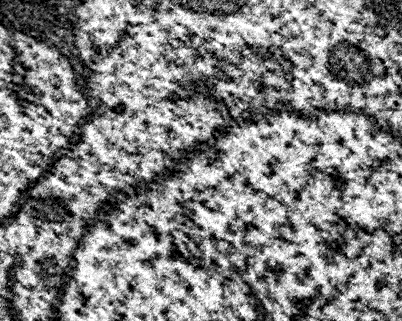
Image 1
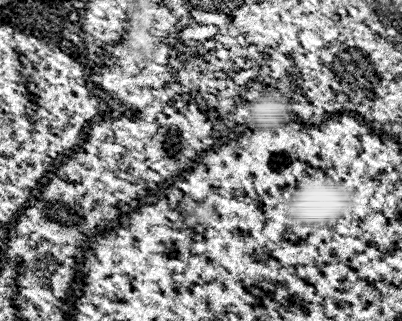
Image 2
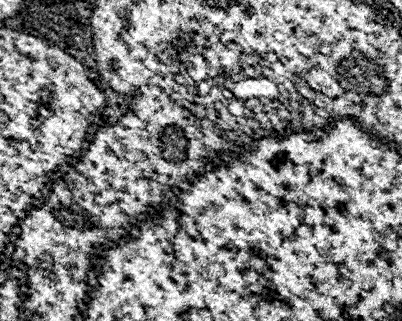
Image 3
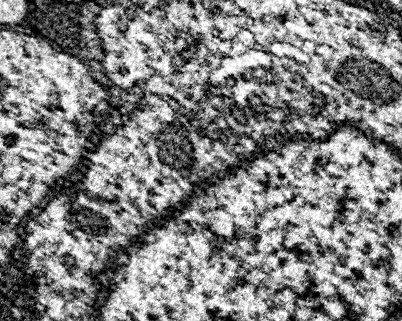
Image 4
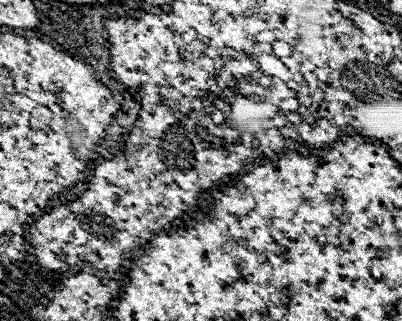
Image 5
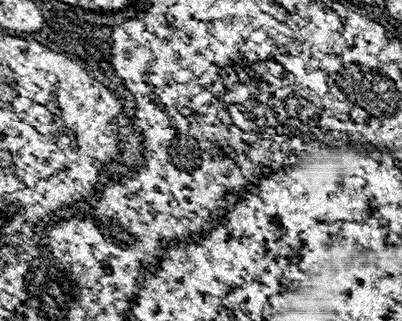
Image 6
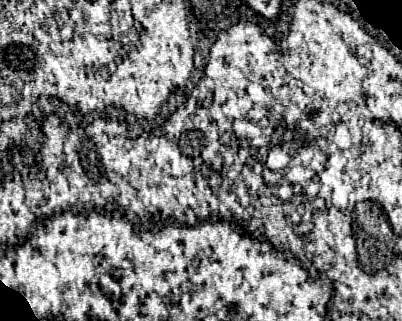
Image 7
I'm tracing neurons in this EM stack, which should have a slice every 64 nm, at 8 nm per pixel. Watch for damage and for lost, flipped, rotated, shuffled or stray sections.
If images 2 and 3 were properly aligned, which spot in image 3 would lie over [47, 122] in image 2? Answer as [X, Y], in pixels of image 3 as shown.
[47, 122]

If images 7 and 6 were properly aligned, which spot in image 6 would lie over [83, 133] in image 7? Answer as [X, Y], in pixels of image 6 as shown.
[103, 226]

